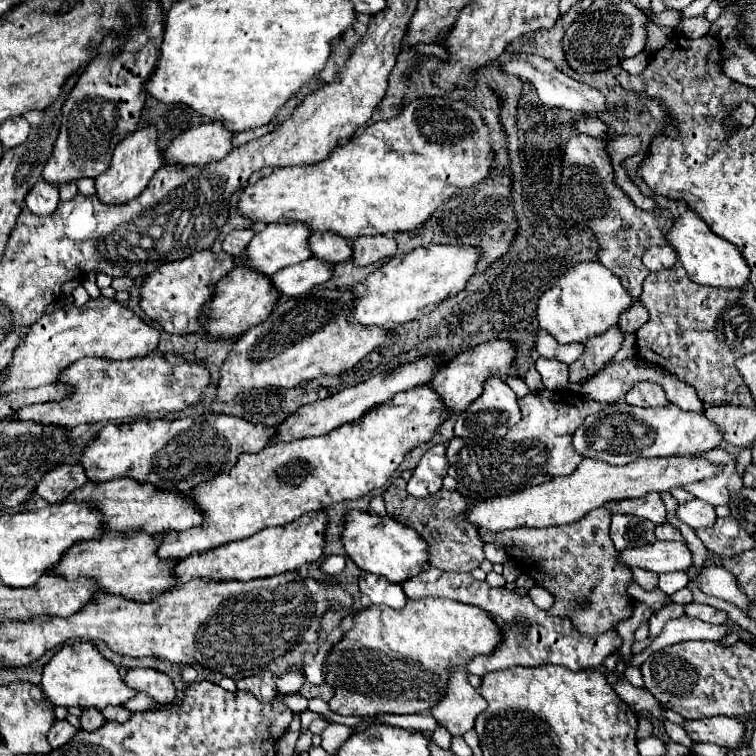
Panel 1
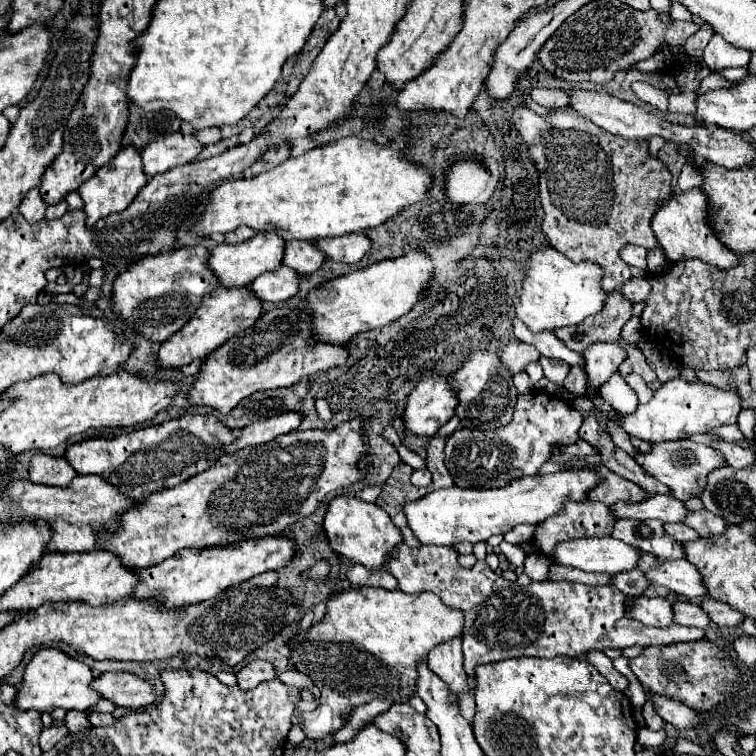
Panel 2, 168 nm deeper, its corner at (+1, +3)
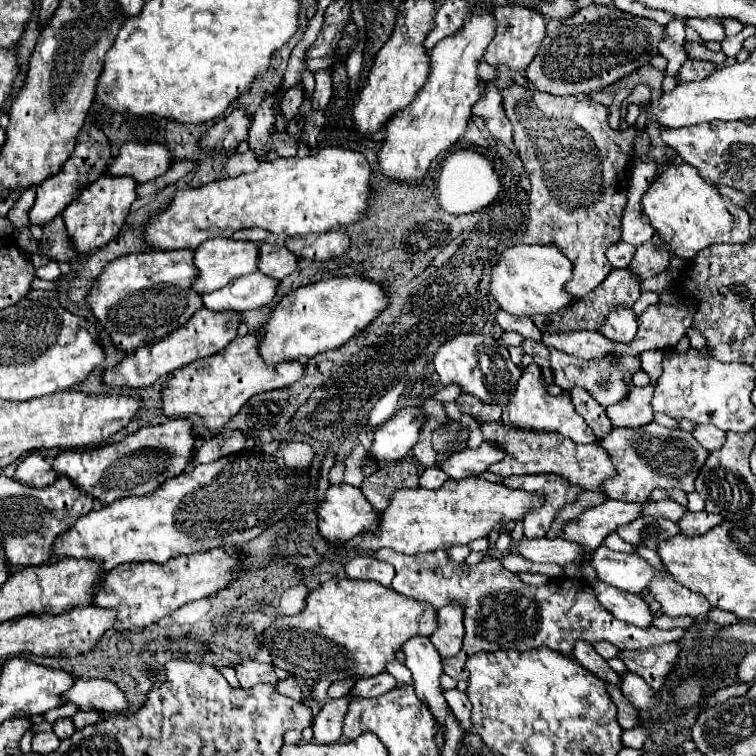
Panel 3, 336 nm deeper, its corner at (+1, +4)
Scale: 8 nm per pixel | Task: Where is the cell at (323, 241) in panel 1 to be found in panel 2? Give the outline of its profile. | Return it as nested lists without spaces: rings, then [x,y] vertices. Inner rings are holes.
[[[287,242],[283,264],[293,268],[299,274],[313,274],[321,264],[327,260],[327,256],[313,244],[313,242]]]

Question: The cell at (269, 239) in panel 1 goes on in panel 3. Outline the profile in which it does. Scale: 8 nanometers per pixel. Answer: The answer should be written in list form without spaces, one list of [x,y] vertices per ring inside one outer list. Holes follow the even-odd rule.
[[[221,237],[203,241],[203,245],[199,245],[195,249],[195,257],[193,257],[193,263],[195,263],[199,275],[193,281],[191,289],[195,289],[197,293],[211,293],[215,289],[225,287],[235,277],[257,271],[257,253],[259,253],[257,247],[259,245],[251,243],[251,241],[235,241],[235,239],[221,239]]]

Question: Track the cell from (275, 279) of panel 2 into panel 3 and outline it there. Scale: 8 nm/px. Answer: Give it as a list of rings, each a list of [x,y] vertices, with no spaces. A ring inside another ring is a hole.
[[[263,273],[243,275],[219,291],[205,293],[203,305],[211,311],[247,311],[269,305],[275,299],[277,281],[263,277]]]

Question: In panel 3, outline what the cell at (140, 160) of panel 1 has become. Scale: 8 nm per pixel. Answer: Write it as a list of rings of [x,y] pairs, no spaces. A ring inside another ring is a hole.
[[[101,175],[93,185],[89,185],[65,211],[63,221],[69,233],[71,249],[79,255],[87,255],[93,249],[101,249],[111,243],[121,231],[131,203],[137,199],[135,181],[131,177],[107,177]]]

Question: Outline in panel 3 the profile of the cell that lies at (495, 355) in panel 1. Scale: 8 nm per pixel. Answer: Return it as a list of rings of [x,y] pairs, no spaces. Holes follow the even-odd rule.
[[[405,407],[393,415],[387,423],[375,429],[373,445],[369,449],[371,461],[401,461],[419,439],[423,413],[417,407]]]

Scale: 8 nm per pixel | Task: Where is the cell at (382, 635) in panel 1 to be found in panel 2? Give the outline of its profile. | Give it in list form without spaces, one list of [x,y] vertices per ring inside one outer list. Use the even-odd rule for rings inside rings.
[[[367,586],[367,588],[351,588],[351,590],[345,590],[345,592],[337,594],[337,596],[331,596],[331,600],[327,602],[325,618],[321,620],[321,624],[319,624],[317,628],[311,628],[307,634],[299,636],[299,642],[297,642],[295,652],[293,652],[293,656],[291,656],[291,662],[293,662],[293,666],[295,666],[297,670],[301,670],[301,672],[307,674],[307,676],[319,676],[319,680],[315,682],[315,684],[321,688],[319,706],[317,706],[313,712],[301,712],[301,714],[299,714],[301,728],[303,728],[303,732],[305,732],[305,736],[311,738],[311,740],[321,740],[321,738],[329,736],[331,732],[335,732],[337,728],[343,726],[345,718],[347,718],[355,708],[359,708],[359,706],[363,706],[363,704],[369,704],[369,702],[375,700],[375,698],[387,698],[387,700],[391,700],[391,704],[395,704],[395,702],[407,702],[407,700],[415,694],[415,680],[419,678],[419,674],[417,674],[417,662],[427,660],[427,654],[429,654],[437,644],[441,644],[441,642],[451,642],[451,638],[457,638],[457,636],[461,636],[461,634],[463,634],[463,612],[461,612],[461,610],[455,610],[455,608],[451,608],[451,606],[447,606],[447,604],[443,604],[443,602],[441,602],[435,594],[431,594],[431,592],[423,592],[423,594],[403,594],[401,590],[391,592],[391,590],[385,590],[385,588],[369,588],[369,586]]]

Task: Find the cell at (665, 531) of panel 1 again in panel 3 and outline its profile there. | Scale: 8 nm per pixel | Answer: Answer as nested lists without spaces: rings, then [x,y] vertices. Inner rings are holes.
[[[699,511],[699,513],[687,513],[687,517],[683,517],[683,521],[679,521],[681,533],[685,535],[703,535],[709,529],[713,529],[715,525],[719,525],[723,521],[723,515],[717,513],[707,513],[707,511]]]

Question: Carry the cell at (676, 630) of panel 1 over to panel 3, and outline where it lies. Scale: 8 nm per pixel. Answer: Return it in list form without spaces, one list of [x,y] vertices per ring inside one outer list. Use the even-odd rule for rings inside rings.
[[[593,581],[591,587],[595,589],[599,603],[609,613],[613,613],[617,619],[631,623],[631,625],[637,625],[637,627],[649,627],[651,625],[653,615],[649,611],[649,605],[639,595],[625,593],[625,591],[615,589],[607,583],[601,583],[601,581]]]

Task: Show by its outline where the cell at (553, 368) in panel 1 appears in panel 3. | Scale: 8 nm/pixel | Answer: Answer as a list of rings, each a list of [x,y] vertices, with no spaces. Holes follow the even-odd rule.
[[[523,339],[523,345],[521,349],[531,355],[531,357],[545,357],[549,359],[551,363],[551,369],[553,369],[553,377],[555,377],[555,385],[559,385],[563,391],[569,391],[573,387],[581,387],[585,389],[601,407],[607,407],[607,405],[615,405],[619,401],[623,401],[629,391],[631,391],[631,385],[633,385],[633,375],[641,371],[641,359],[639,357],[631,357],[631,355],[607,355],[607,357],[601,357],[601,359],[589,359],[589,361],[583,361],[583,359],[577,359],[577,357],[571,357],[563,351],[557,351],[557,349],[551,349],[543,343],[535,343],[531,339]]]

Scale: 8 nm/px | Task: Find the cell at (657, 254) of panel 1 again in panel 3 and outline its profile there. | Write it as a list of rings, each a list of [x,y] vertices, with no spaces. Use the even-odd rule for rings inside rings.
[[[617,241],[615,245],[611,245],[607,249],[607,261],[611,263],[613,269],[627,267],[629,261],[633,259],[633,255],[635,255],[635,247],[629,243],[623,243],[623,241]]]

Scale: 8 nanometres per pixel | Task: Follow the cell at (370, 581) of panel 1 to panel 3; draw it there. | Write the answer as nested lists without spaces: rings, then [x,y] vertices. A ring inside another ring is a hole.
[[[353,557],[345,565],[345,573],[349,579],[371,579],[385,587],[391,587],[395,577],[395,569],[389,563],[373,557]]]

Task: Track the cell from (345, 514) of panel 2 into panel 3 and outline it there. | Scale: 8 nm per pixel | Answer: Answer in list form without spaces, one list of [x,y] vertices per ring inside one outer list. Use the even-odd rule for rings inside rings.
[[[345,483],[329,485],[329,489],[325,491],[325,499],[317,507],[317,527],[319,527],[319,533],[329,543],[345,543],[363,531],[373,531],[377,529],[377,521],[379,521],[379,515],[373,509],[373,505],[363,497],[361,489]]]

